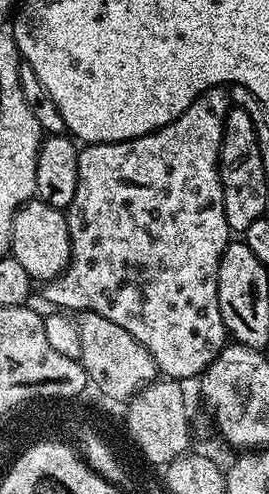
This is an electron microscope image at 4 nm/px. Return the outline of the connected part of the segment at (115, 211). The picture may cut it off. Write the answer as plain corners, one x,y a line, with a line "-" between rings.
225,86
209,87
192,101
192,105
188,105
188,109
184,109
184,113
180,113
180,117
176,117
176,121
164,125
158,131
142,135
139,139
83,146
78,152
76,197
72,197
72,205
64,212
70,234
70,263
56,278
43,286
46,288
43,289
42,295
51,303
51,308
61,309
66,313
100,313
100,317
108,317
108,321
120,325
120,329
128,329
128,333
132,333
132,337
136,337
136,341
140,341
140,345
144,345
144,349
152,353
152,361
156,361
159,372
165,378
175,381
197,380
228,343
226,326
220,317
218,270
220,257
232,241
232,232
224,217
224,193
218,176
218,154
222,148
224,121
231,106
232,100

